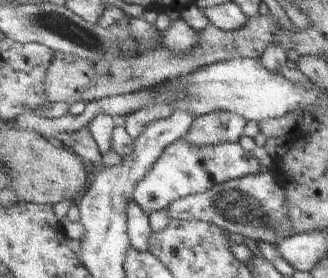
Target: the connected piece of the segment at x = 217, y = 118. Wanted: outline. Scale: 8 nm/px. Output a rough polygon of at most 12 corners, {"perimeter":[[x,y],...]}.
{"perimeter":[[232,112],[199,116],[184,136],[193,146],[238,143],[247,119]]}

